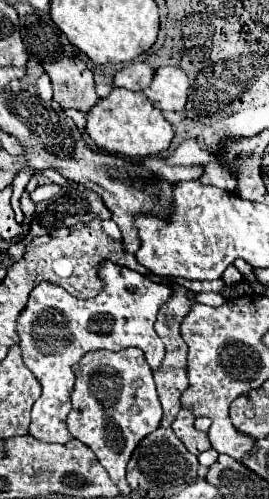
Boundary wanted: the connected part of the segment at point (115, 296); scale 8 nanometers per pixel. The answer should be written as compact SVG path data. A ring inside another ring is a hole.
M104 263L102 281L102 293L88 301L68 295L58 285L40 283L30 293L28 305L18 317L16 327L24 355L22 359L42 385L42 397L32 407L32 423L28 429L34 439L46 443L66 443L72 439L66 427L66 417L72 409L70 393L76 379L72 367L82 359L82 355L96 349L120 351L126 347L140 347L146 355L148 365L152 369L158 369L158 363L166 353L164 343L154 331L154 323L158 309L162 307L162 303L166 303L166 299L170 299L172 289L114 263ZM132 287L136 287L136 291L130 291Z

